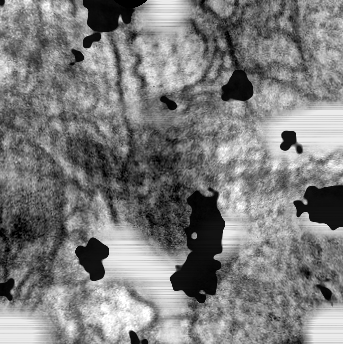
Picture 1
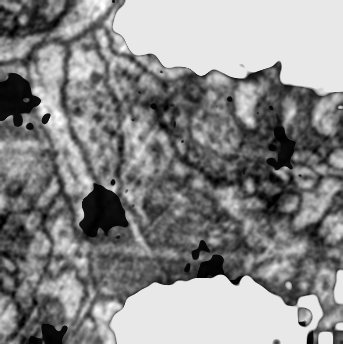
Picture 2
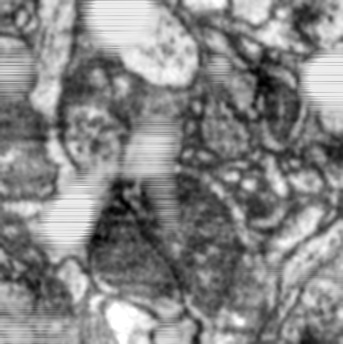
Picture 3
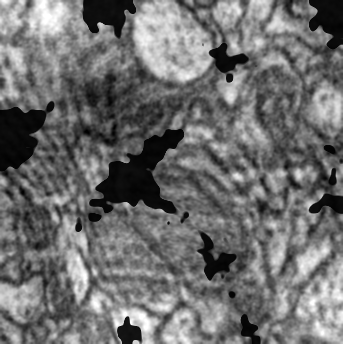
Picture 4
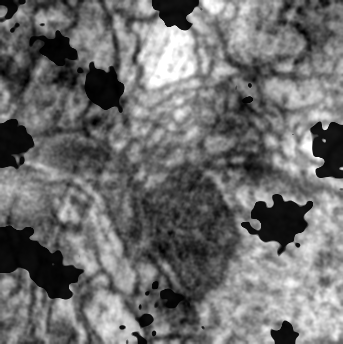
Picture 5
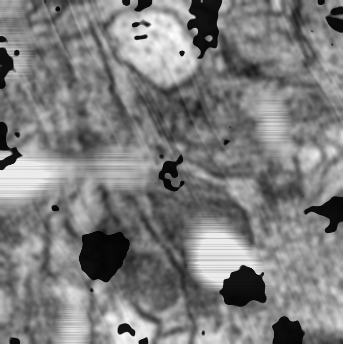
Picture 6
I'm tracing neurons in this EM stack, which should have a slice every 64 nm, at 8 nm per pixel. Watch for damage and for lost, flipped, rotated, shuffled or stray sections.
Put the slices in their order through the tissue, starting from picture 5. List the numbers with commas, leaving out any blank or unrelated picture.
5, 1, 6, 2, 3, 4

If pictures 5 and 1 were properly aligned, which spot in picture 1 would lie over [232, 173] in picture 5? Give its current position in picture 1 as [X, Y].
[231, 188]

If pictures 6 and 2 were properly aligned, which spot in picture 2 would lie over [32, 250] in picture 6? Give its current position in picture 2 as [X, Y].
[37, 251]

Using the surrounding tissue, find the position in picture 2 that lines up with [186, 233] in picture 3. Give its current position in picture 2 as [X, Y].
[187, 246]

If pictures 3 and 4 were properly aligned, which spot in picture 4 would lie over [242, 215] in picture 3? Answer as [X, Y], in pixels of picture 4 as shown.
[256, 223]

